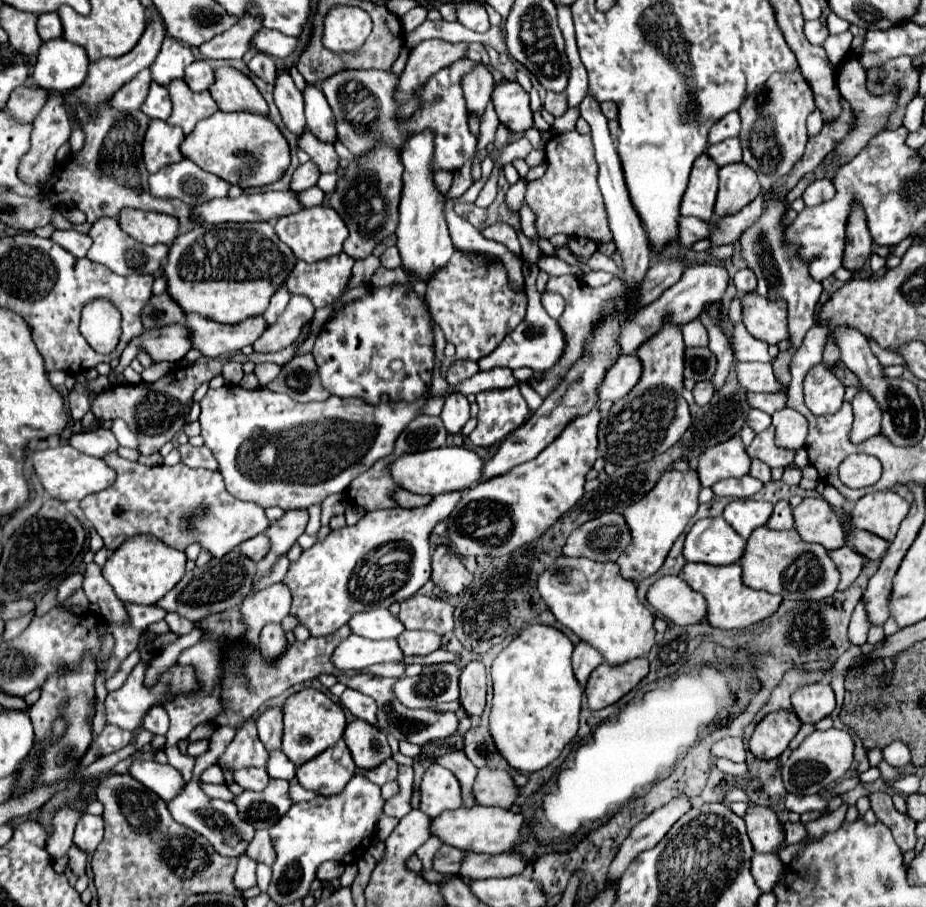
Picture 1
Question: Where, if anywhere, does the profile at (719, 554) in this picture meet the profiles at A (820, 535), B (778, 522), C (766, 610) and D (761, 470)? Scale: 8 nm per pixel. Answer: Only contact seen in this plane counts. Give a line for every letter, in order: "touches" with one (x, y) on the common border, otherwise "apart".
A: apart
B: apart
C: touches (711, 563)
D: apart

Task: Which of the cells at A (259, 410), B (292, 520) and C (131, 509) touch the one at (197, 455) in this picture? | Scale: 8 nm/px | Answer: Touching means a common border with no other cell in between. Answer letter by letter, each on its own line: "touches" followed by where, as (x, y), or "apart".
A: touches (212, 455)
B: apart
C: touches (198, 467)

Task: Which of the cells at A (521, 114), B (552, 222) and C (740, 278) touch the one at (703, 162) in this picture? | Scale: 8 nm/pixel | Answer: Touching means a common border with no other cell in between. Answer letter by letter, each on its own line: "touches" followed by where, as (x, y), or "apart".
A: apart
B: apart
C: apart

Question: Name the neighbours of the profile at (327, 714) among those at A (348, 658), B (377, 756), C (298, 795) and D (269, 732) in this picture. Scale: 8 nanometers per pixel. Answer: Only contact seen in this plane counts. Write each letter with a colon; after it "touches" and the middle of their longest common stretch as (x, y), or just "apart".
A: apart
B: touches (344, 730)
C: apart
D: touches (283, 727)

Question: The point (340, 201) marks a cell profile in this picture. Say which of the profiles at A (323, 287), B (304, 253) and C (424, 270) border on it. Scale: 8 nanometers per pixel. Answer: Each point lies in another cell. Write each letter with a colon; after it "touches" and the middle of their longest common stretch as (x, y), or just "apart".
A: touches (348, 255)
B: touches (343, 222)
C: touches (401, 190)

